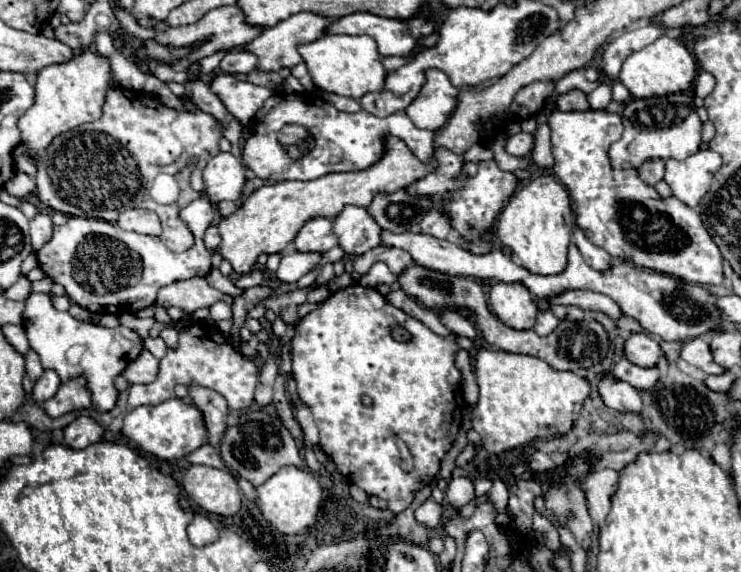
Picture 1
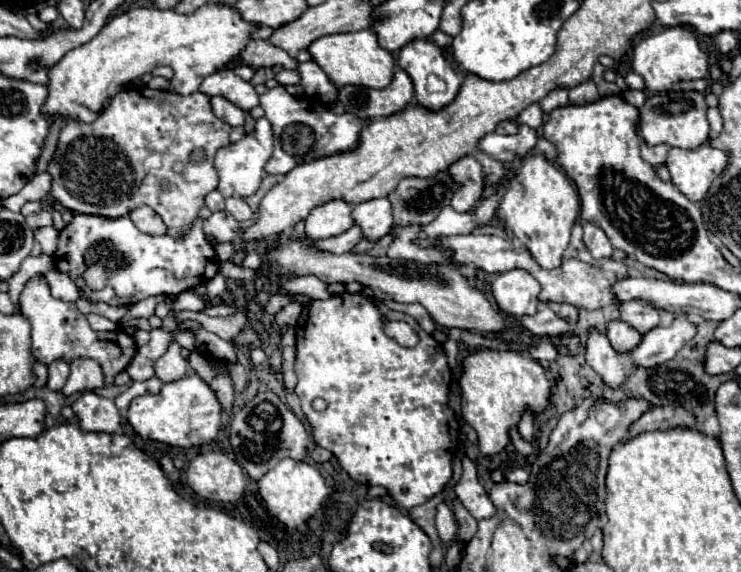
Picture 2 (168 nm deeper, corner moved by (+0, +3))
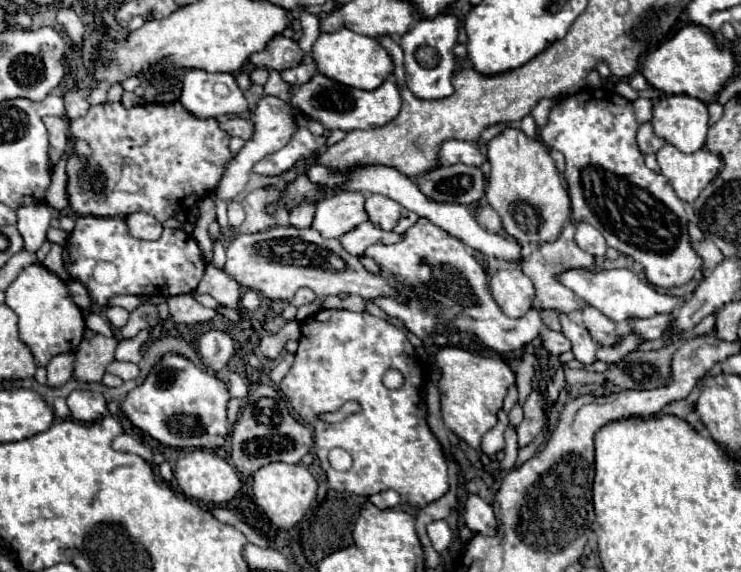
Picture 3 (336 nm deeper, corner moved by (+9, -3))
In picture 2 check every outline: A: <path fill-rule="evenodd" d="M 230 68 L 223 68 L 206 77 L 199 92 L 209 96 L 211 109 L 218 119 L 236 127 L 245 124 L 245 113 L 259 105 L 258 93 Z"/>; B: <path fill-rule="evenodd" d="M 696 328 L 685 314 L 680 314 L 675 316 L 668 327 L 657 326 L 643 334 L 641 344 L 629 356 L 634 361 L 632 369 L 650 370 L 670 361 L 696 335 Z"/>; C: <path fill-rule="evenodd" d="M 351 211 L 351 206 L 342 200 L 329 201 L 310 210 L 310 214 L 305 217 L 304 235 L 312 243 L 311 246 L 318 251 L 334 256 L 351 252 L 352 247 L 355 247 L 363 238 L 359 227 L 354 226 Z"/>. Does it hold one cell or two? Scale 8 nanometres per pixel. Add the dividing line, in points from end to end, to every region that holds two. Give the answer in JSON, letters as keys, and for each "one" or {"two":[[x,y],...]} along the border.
{"A":{"two":[[209,97],[220,94],[245,112]]},"B":"one","C":{"two":[[353,226],[335,236],[321,238],[312,243]]}}

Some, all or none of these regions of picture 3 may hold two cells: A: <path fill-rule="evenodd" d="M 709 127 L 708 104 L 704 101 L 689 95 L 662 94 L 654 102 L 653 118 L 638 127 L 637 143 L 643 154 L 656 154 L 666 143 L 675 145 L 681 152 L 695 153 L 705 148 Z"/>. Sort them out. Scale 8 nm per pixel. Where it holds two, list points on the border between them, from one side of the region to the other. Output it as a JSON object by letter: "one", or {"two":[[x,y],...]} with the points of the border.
{"A":{"two":[[650,120],[655,133],[666,142]]}}

